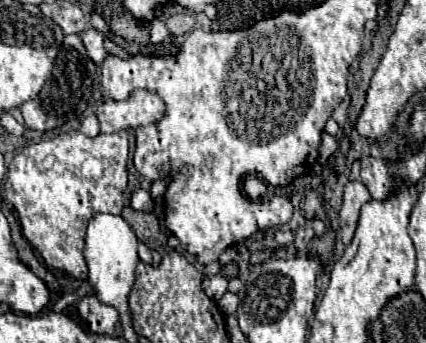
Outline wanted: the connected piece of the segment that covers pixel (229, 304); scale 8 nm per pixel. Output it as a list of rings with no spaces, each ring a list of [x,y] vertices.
[[[226,292],[224,296],[222,296],[222,300],[218,300],[218,306],[220,306],[220,310],[224,312],[224,314],[234,314],[236,312],[236,308],[238,308],[238,296],[236,294],[232,294],[232,292]]]

